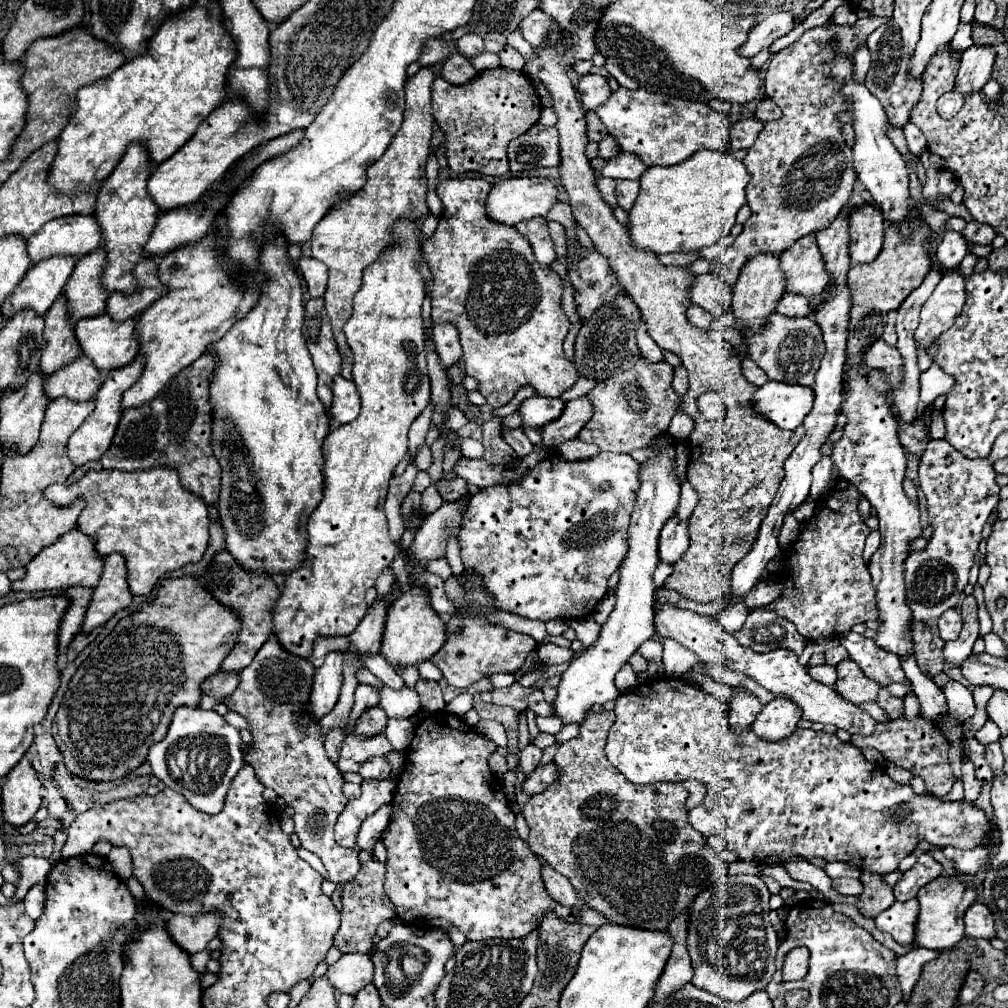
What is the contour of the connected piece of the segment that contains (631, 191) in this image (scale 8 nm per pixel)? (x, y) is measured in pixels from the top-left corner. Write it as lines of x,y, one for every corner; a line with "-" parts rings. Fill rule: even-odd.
618,180
618,186
616,186
618,206
624,208
626,212
630,212
634,202
636,202
638,192
640,192
640,182
638,180

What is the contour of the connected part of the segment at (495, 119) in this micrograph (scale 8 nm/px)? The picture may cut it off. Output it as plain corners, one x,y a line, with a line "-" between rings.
504,66
484,70
474,80
454,86
436,78
432,86
432,114
444,132
448,168
456,174
478,172
482,176
508,174
508,142
522,136
540,118
540,94
530,78

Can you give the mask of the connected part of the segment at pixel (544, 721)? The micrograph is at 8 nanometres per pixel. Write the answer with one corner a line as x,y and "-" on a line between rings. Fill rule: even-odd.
548,716
548,718
536,718
536,726
540,732
550,732
550,734
558,734
562,730
560,720
556,720
556,716

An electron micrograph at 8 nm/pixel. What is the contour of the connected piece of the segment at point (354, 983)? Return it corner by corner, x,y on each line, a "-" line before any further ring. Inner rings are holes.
344,954
338,962
328,966
326,976
340,994
356,994
372,982
374,962
370,954

